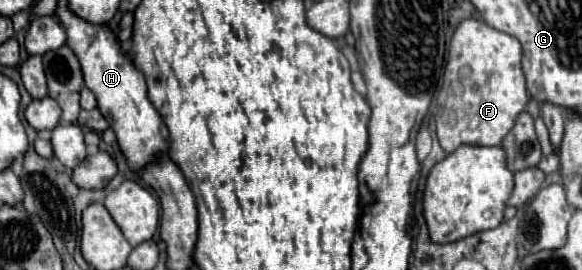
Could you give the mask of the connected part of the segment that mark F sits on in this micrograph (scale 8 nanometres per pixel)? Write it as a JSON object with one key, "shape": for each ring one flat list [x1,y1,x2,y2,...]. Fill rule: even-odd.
{"shape":[[462,20,452,36,448,64,444,70,444,86,438,94,436,128,440,146,454,152,462,144,500,146,502,138,512,130,518,114,526,108,530,96,522,74,520,42,482,20],[478,82,488,82,480,86]]}

